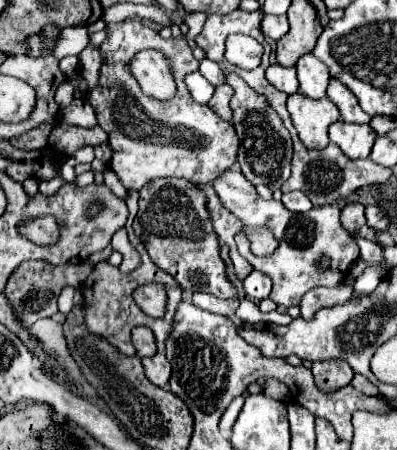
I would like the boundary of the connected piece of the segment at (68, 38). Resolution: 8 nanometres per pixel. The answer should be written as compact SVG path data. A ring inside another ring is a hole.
M73 26L73 28L63 28L61 38L53 48L53 54L57 58L65 58L69 54L81 54L83 48L89 44L89 34L87 26Z

